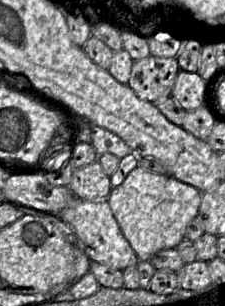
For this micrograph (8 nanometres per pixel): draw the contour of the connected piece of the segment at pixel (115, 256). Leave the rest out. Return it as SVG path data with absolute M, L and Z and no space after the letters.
M75 199L59 214L53 214L65 222L72 230L75 242L83 249L91 262L123 271L128 266L136 266L139 259L124 237L107 200L85 201Z

